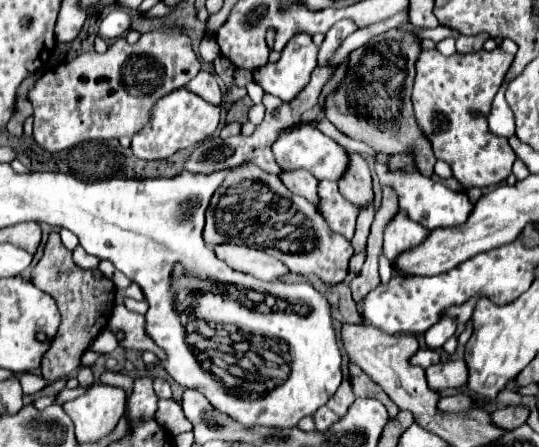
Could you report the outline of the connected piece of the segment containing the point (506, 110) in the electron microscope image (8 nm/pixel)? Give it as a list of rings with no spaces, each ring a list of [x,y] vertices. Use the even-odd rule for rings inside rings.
[[[503,82],[496,98],[494,98],[494,104],[492,104],[492,112],[488,116],[488,124],[490,124],[490,130],[498,136],[504,136],[504,138],[510,138],[514,136],[514,114],[510,112],[510,106],[506,104],[505,92],[508,87],[506,82]]]

